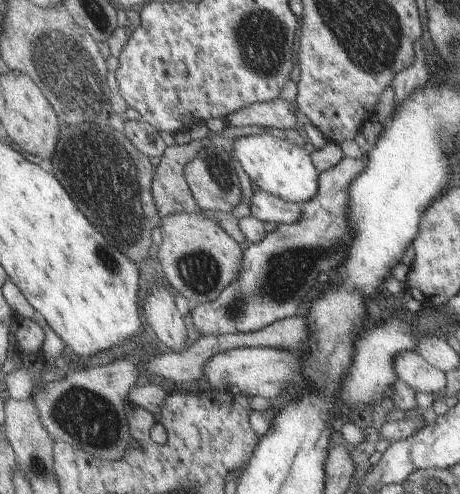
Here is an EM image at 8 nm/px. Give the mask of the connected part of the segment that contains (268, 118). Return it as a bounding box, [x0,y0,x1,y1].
[223,99,299,130]

